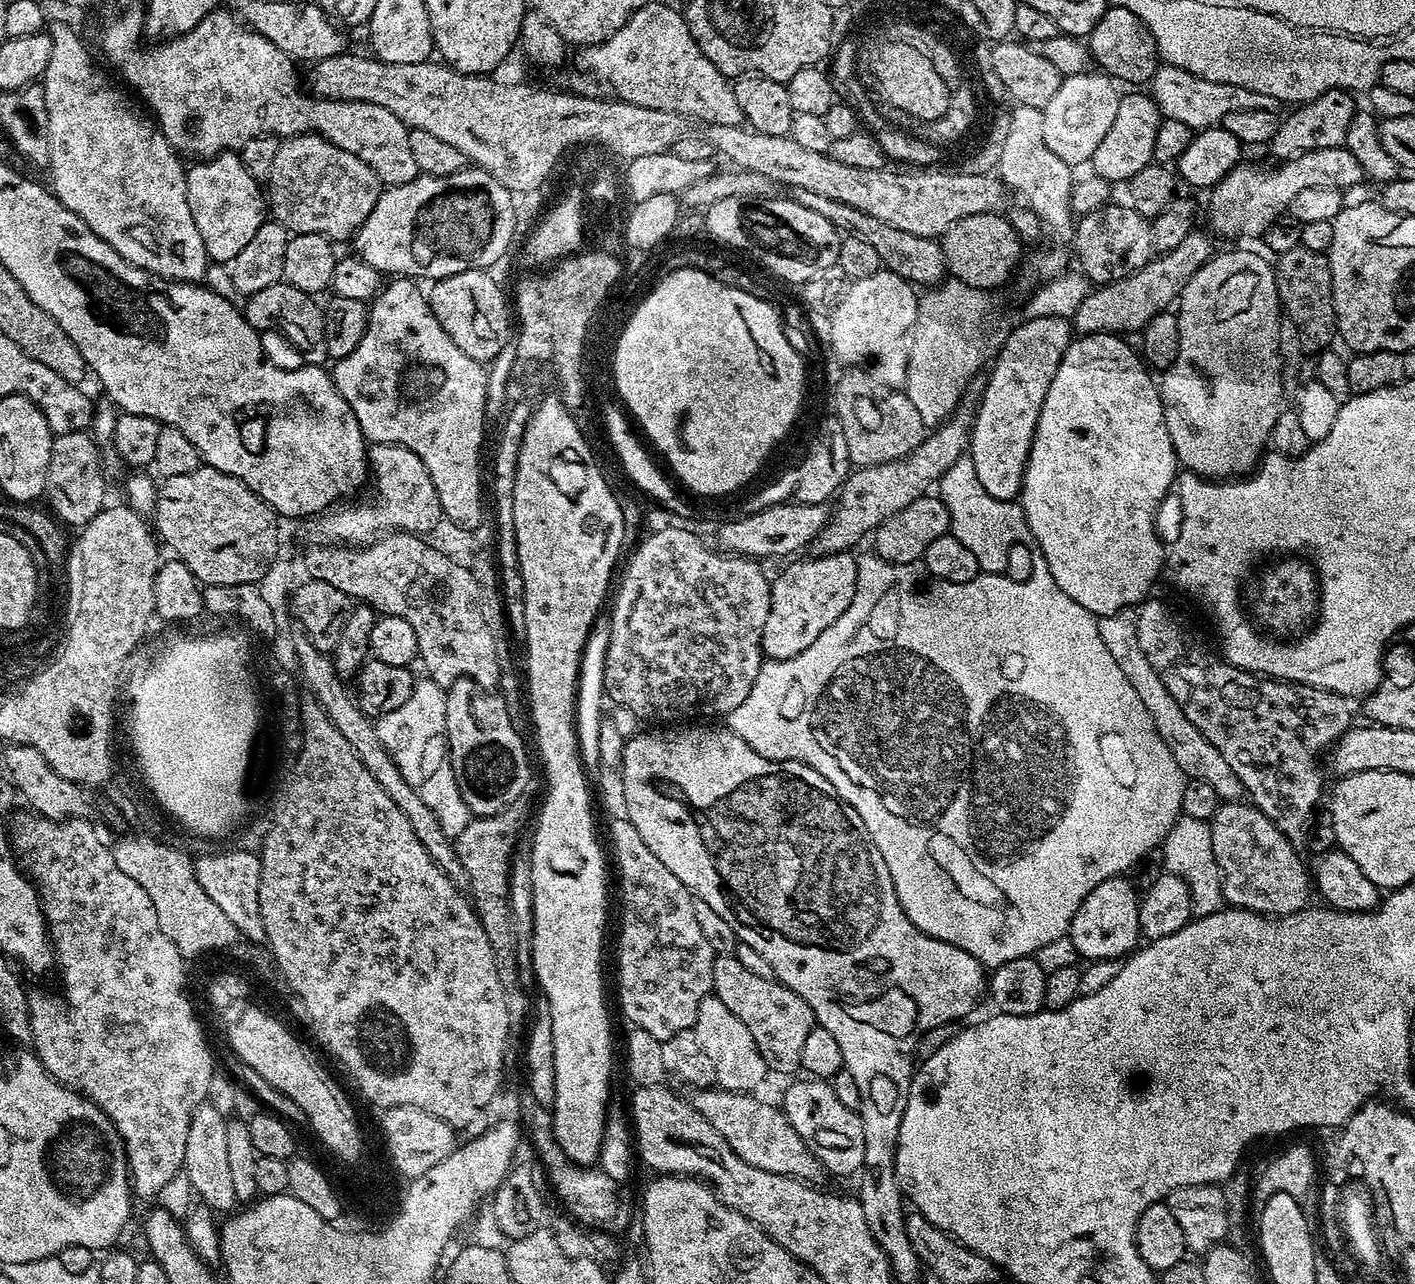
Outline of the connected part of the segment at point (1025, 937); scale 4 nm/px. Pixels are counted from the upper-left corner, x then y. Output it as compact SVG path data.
M875 554L864 557L861 555L856 561L856 569L858 578L854 590L854 602L846 606L846 614L842 614L838 622L826 626L826 630L822 630L822 634L818 634L818 638L814 638L814 643L806 646L802 654L794 654L794 658L785 660L765 659L758 670L758 678L754 678L754 686L750 686L750 694L746 694L746 702L742 702L742 706L728 713L727 727L735 736L742 738L742 742L746 742L758 754L762 754L762 758L797 760L809 764L811 768L818 770L818 774L822 774L822 778L826 778L826 782L830 782L830 786L834 786L834 790L838 790L844 801L854 806L854 810L858 810L862 822L866 822L866 830L870 830L870 838L874 838L874 846L882 850L882 858L886 858L886 866L890 866L890 878L894 882L898 902L902 902L902 910L906 910L910 922L914 922L918 930L966 950L966 954L978 958L978 962L988 970L1002 966L1006 962L1014 962L1014 958L1035 956L1038 949L1046 946L1046 942L1054 942L1054 938L1068 935L1068 927L1078 906L1082 906L1082 898L1086 898L1086 894L1090 894L1090 890L1094 890L1098 882L1106 882L1106 878L1124 876L1127 868L1134 867L1151 848L1161 847L1164 835L1170 831L1181 815L1180 803L1186 777L1180 771L1178 762L1174 762L1170 750L1166 750L1166 742L1162 742L1146 706L1142 706L1138 694L1134 694L1134 686L1126 682L1126 674L1122 674L1122 670L1118 670L1118 662L1110 658L1110 650L1106 650L1102 638L1098 635L1097 617L1082 606L1078 606L1078 602L1074 602L1074 598L1070 598L1070 594L1066 594L1066 590L1062 590L1058 582L1054 582L1054 578L1048 573L1048 564L1043 556L1034 555L1032 573L1024 582L1012 581L1005 574L981 574L965 584L948 584L944 580L929 578L915 563L891 564L890 561L884 561Z

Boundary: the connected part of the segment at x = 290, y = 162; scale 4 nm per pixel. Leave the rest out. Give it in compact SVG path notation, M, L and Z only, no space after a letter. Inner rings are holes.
M305 134L303 136L285 136L280 140L278 154L270 166L266 181L266 204L275 223L287 228L289 233L320 234L333 242L355 237L356 231L370 218L370 210L378 202L382 185L378 174L362 158L328 143L322 136Z

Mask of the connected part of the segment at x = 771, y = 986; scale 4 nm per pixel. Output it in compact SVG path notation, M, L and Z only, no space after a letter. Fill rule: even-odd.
M734 954L717 955L714 962L714 978L712 979L712 992L750 1030L766 1066L773 1072L801 1071L802 1046L810 1030L817 1027L816 1015L810 1006L794 990L773 978L767 980L751 970L746 970L742 962Z

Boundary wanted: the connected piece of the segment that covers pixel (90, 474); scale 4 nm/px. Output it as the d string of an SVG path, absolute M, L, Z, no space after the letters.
M87 431L52 437L44 496L46 501L48 500L47 507L51 515L61 525L83 526L106 507L104 468L100 465L100 452L102 452L101 445L97 444Z

